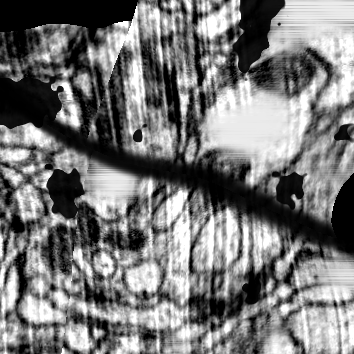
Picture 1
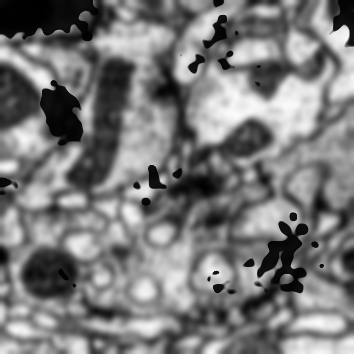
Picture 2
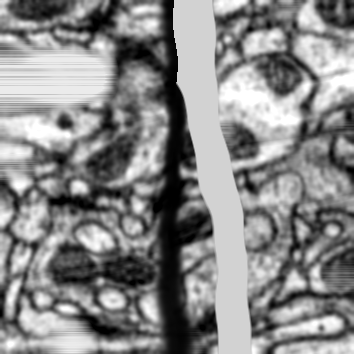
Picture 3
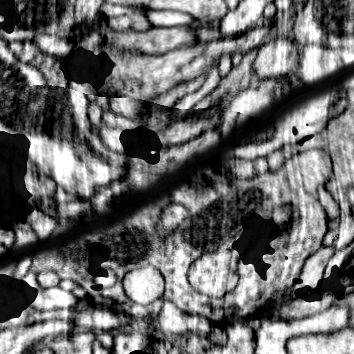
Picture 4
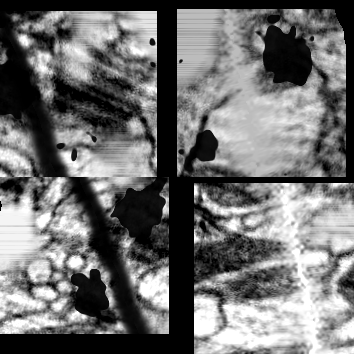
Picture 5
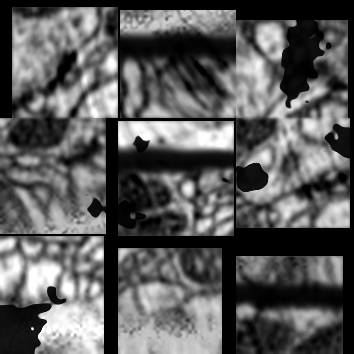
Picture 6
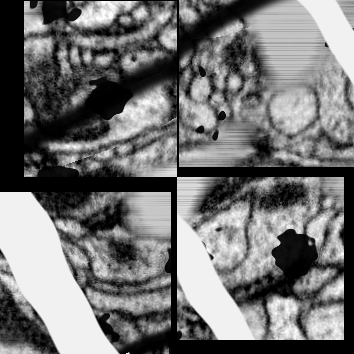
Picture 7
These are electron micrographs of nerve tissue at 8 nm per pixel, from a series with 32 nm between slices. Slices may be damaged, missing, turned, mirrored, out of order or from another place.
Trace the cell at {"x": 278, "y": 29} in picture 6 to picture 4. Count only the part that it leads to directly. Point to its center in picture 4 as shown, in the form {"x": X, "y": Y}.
{"x": 47, "y": 278}

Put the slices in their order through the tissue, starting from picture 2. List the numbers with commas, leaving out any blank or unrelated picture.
2, 1, 3, 4, 7, 5, 6

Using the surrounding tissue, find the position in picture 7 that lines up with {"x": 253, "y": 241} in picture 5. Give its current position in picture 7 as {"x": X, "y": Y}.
{"x": 122, "y": 170}

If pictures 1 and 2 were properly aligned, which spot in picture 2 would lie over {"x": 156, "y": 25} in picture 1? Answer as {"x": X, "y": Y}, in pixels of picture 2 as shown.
{"x": 155, "y": 39}

